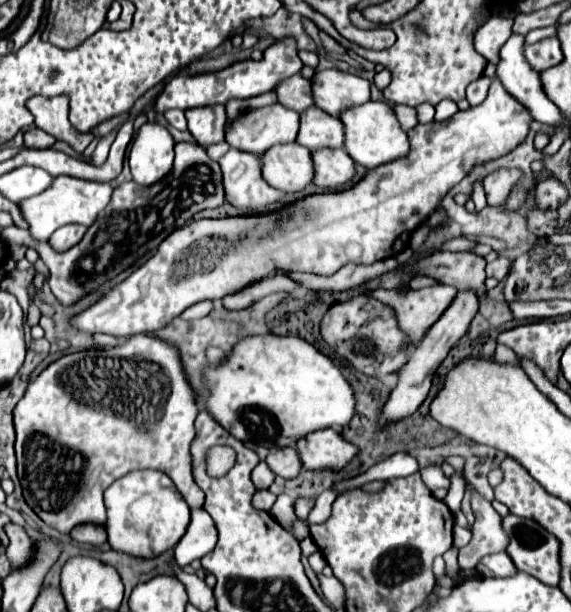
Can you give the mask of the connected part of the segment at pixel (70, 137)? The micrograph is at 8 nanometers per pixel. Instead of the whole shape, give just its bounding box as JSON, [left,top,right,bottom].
[28,96,94,152]

